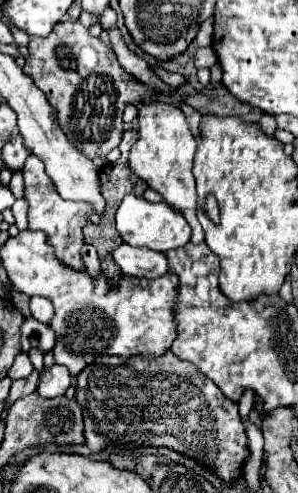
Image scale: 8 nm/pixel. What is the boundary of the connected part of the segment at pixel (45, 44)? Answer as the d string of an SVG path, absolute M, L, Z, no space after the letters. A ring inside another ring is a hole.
M78 20L56 24L48 38L30 38L30 58L22 68L26 76L48 96L48 102L58 112L58 122L68 140L88 158L106 158L114 150L124 132L122 112L126 104L140 104L146 96L156 94L156 88L140 82L124 72L114 50L100 38L90 36Z

